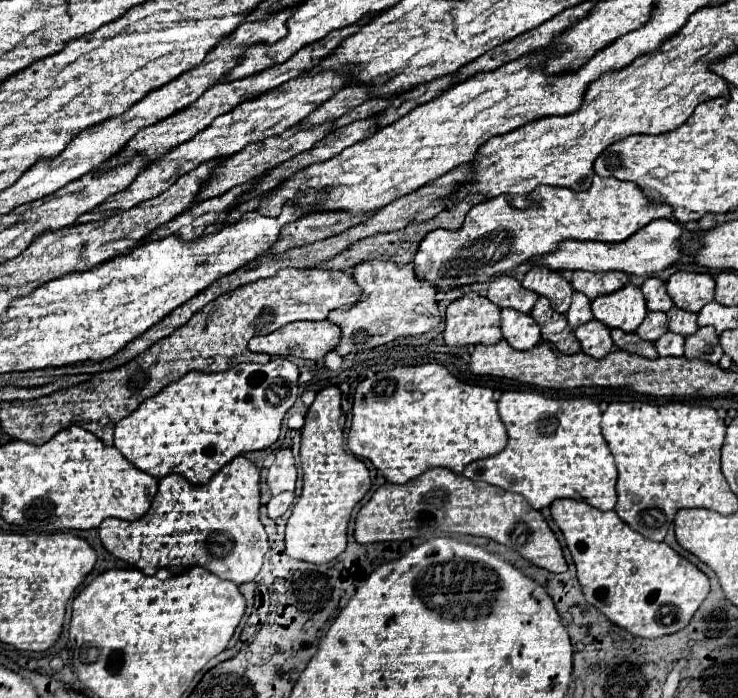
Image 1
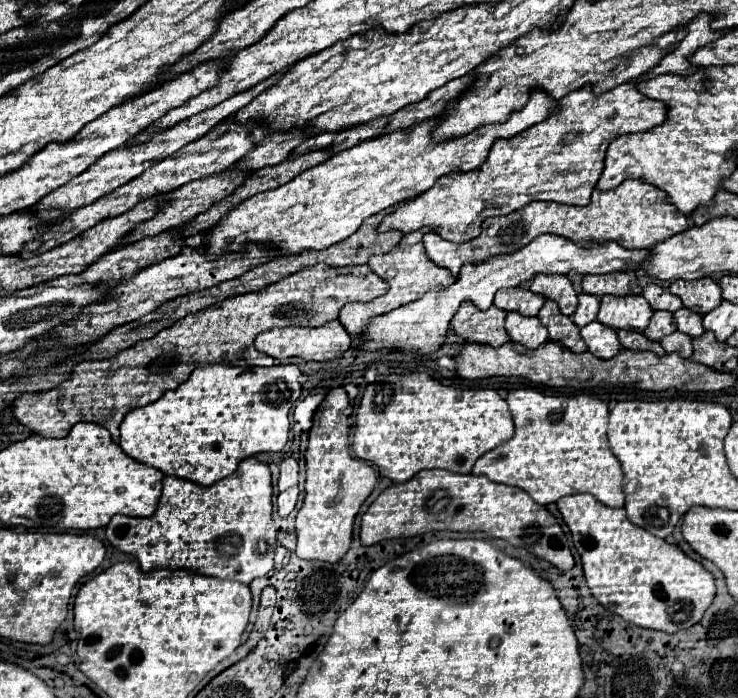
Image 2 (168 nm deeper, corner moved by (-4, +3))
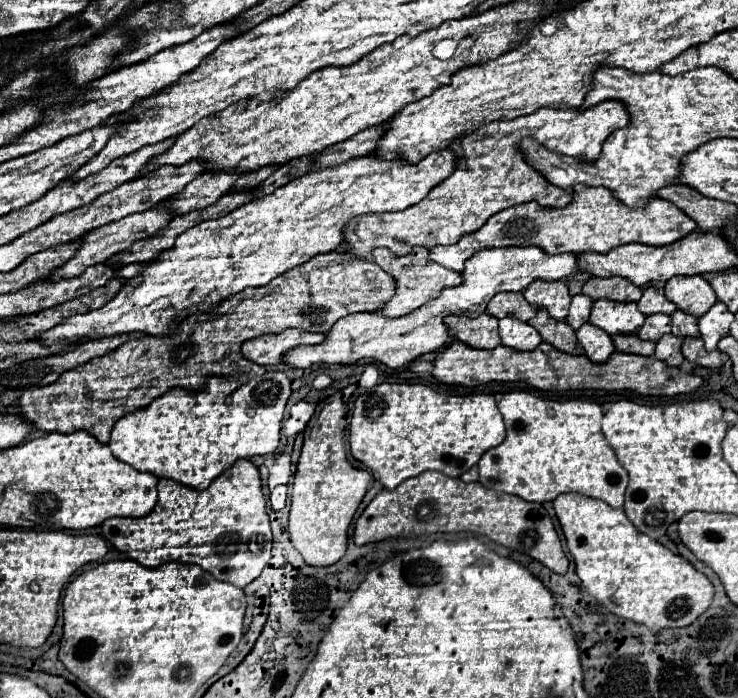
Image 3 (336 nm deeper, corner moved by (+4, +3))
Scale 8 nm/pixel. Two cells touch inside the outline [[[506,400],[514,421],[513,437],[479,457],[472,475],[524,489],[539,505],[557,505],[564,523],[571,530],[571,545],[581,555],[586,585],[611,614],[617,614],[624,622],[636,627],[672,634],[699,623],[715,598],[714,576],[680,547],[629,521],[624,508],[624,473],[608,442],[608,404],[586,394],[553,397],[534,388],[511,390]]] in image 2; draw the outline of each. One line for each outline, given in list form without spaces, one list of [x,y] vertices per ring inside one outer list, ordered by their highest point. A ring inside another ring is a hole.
[[[534,388],[511,390],[506,400],[514,421],[513,437],[479,457],[472,475],[485,476],[495,483],[524,489],[535,503],[543,506],[556,504],[557,500],[566,495],[588,493],[607,507],[624,508],[624,473],[621,462],[611,452],[608,442],[610,411],[606,402],[586,394],[553,397]]]
[[[588,493],[566,495],[557,500],[556,507],[571,530],[571,545],[581,555],[586,585],[597,601],[617,614],[624,622],[636,627],[678,633],[690,629],[704,617],[716,594],[716,581],[699,561],[687,556],[680,547],[655,537],[629,521],[625,508],[603,505]]]

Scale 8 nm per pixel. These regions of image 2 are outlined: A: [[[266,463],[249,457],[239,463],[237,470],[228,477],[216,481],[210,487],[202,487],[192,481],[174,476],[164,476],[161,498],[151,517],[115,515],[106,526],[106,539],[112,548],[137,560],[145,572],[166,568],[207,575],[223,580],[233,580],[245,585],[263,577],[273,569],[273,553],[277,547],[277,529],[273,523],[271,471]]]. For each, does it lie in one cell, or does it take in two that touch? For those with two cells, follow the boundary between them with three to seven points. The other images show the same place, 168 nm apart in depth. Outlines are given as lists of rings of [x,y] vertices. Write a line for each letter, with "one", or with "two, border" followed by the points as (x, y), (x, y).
A: one

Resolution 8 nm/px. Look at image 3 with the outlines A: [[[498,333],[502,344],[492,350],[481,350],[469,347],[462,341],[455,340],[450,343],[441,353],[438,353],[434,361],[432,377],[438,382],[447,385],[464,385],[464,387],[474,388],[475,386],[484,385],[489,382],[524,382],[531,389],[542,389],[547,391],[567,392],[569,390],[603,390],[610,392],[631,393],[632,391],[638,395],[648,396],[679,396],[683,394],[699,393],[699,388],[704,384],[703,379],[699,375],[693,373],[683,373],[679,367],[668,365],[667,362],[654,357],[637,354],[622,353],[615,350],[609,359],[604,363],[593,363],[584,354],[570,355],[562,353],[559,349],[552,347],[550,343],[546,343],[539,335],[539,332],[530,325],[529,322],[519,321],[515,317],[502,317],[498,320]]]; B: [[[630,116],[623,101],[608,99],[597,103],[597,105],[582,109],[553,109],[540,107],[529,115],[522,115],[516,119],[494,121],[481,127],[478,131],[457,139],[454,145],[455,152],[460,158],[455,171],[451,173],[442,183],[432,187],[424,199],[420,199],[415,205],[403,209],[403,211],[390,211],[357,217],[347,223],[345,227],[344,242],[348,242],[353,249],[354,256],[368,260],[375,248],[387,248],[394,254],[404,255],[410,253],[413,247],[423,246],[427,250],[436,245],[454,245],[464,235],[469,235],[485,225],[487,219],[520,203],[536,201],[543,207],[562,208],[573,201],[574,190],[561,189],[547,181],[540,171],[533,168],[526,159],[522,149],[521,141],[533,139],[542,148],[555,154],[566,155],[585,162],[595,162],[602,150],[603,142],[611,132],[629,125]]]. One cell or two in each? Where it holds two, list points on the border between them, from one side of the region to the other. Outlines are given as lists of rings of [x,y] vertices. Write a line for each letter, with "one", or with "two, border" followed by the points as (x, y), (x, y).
A: two, border (543, 341), (531, 350), (517, 350), (502, 344)
B: one

